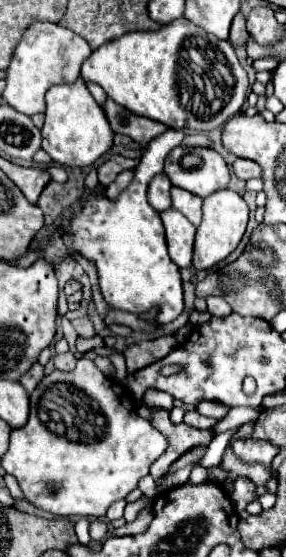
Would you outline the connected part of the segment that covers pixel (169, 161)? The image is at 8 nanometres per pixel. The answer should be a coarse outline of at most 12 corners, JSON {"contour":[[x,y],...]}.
{"contour":[[175,147],[165,175],[175,187],[207,197],[231,175],[209,147]]}

